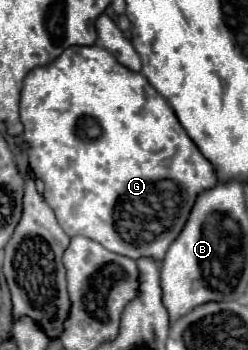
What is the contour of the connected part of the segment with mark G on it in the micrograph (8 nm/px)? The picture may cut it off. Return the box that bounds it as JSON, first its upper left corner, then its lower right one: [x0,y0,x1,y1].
[20,44,218,260]

